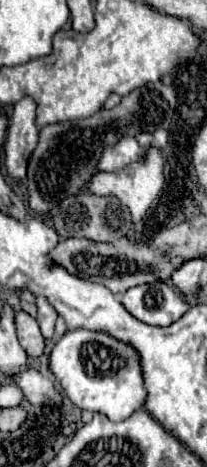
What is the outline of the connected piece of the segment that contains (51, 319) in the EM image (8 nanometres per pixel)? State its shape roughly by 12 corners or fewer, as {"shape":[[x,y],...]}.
{"shape":[[37,299],[37,323],[45,339],[53,339],[59,315],[45,301]]}

